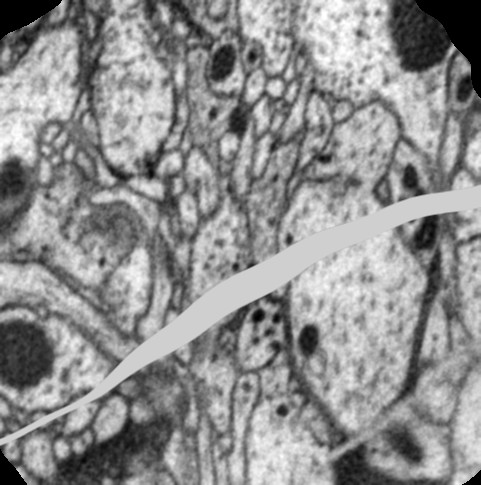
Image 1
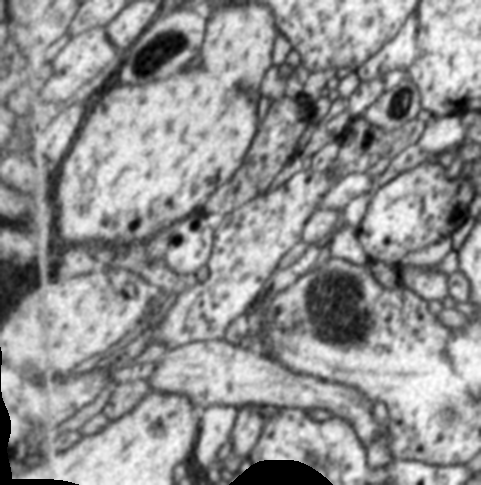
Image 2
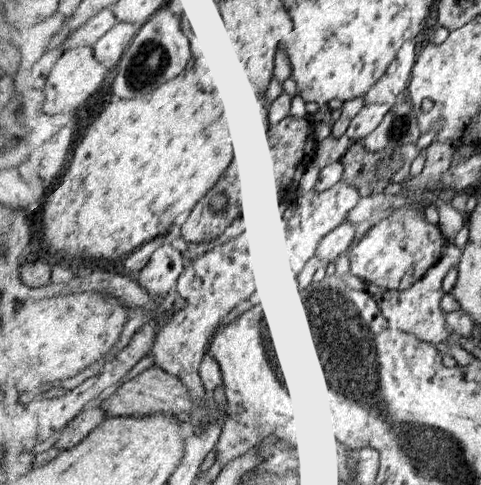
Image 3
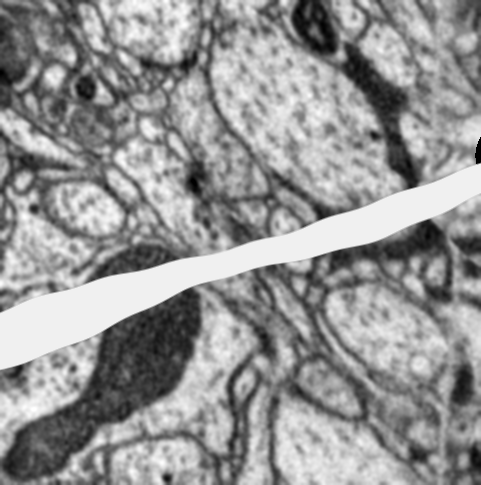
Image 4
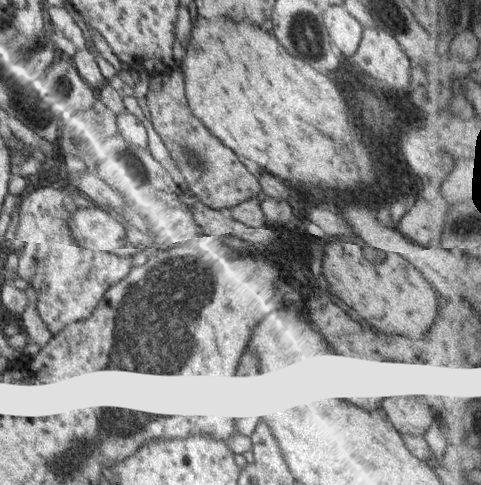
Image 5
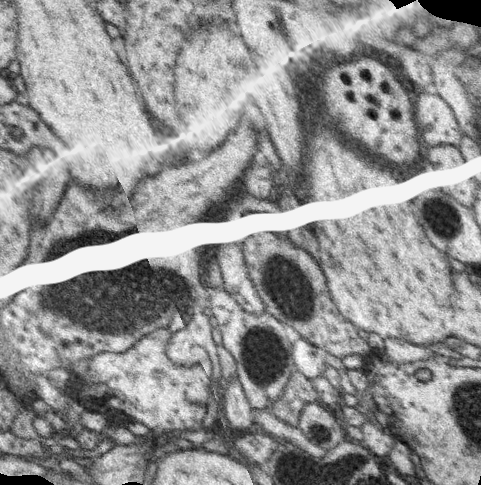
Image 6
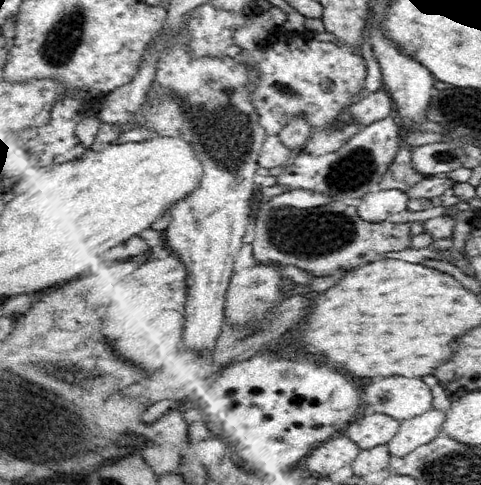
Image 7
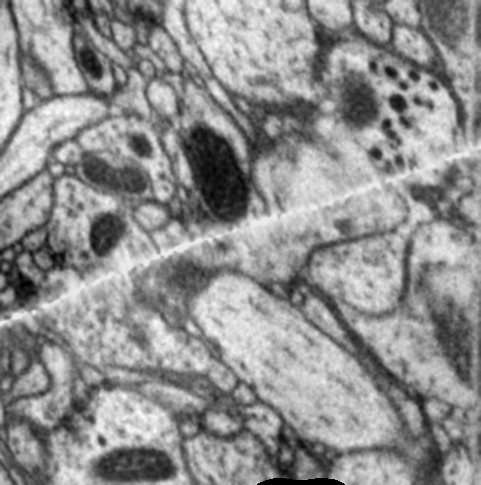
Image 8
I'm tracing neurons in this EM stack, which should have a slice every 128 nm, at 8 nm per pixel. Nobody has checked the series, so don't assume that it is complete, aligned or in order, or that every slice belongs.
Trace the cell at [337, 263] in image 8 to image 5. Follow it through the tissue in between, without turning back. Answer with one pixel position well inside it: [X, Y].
[379, 286]

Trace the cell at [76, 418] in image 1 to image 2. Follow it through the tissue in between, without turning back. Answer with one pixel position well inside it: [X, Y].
[248, 427]

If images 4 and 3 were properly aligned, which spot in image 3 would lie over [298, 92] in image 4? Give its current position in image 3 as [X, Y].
[162, 123]

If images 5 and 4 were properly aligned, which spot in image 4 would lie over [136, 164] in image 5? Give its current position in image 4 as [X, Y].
[149, 150]

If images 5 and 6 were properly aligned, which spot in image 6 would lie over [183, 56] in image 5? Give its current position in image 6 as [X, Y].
[382, 328]

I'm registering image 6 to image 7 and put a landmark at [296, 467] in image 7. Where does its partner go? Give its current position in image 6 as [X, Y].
[424, 94]

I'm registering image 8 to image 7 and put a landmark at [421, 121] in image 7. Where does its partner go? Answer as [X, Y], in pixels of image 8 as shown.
[75, 110]

